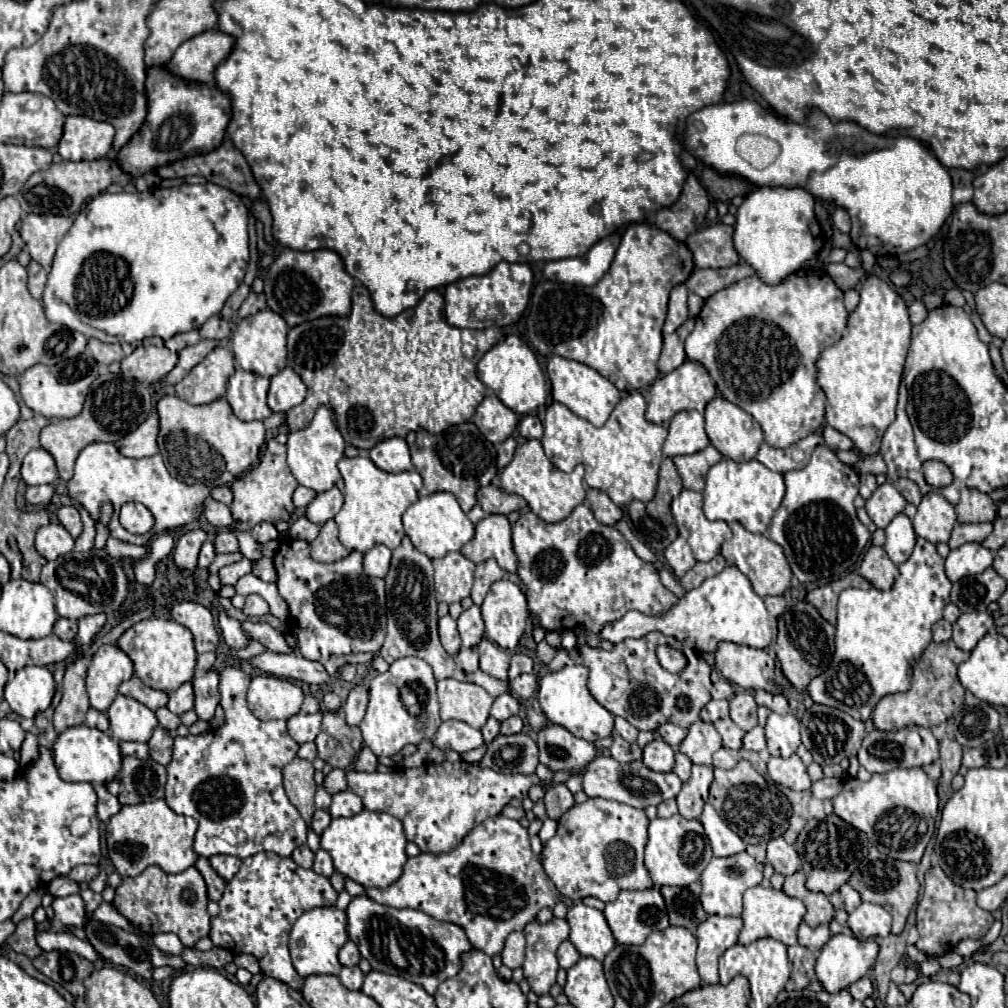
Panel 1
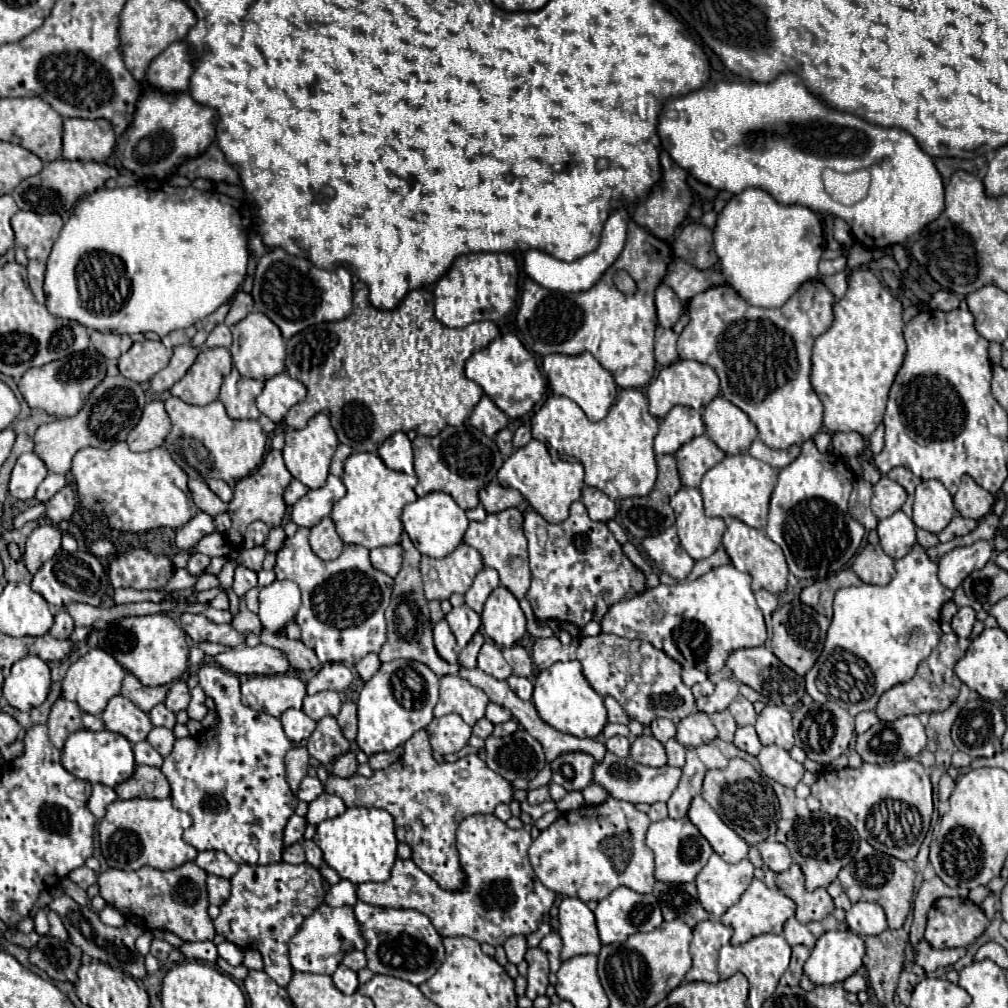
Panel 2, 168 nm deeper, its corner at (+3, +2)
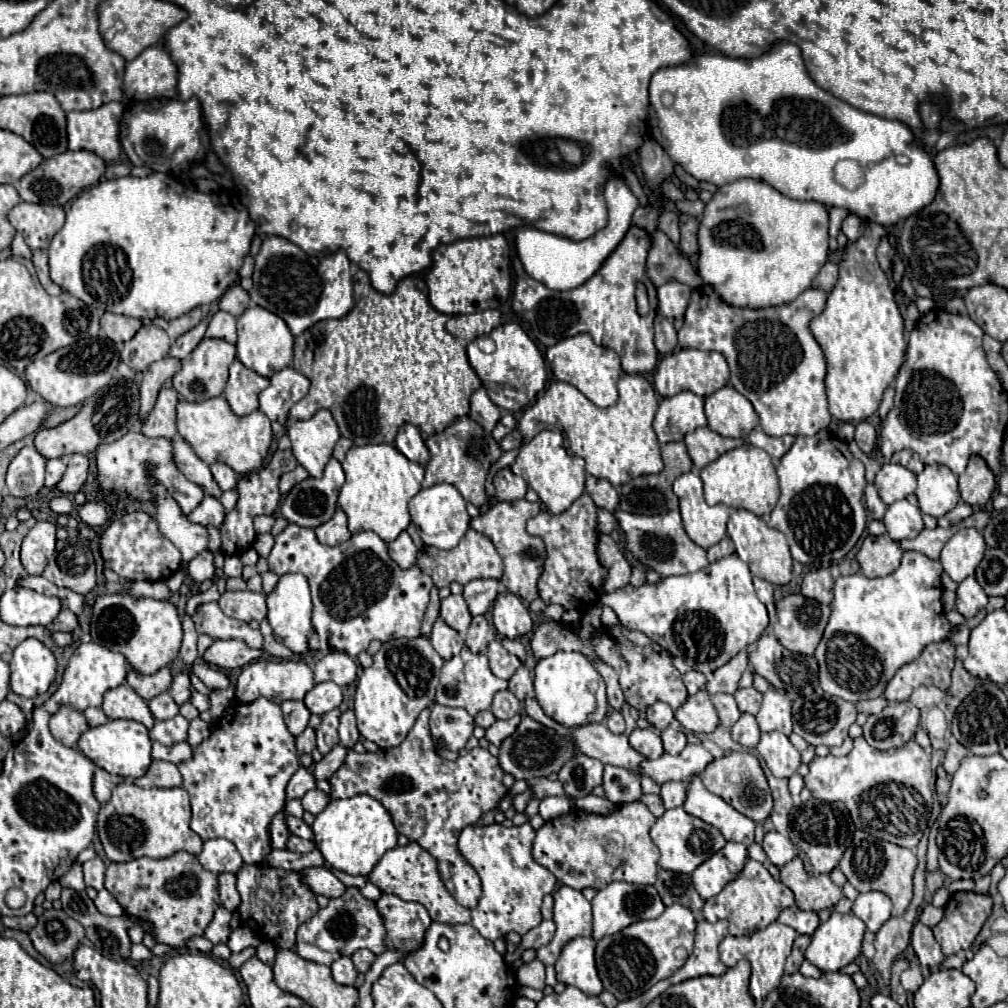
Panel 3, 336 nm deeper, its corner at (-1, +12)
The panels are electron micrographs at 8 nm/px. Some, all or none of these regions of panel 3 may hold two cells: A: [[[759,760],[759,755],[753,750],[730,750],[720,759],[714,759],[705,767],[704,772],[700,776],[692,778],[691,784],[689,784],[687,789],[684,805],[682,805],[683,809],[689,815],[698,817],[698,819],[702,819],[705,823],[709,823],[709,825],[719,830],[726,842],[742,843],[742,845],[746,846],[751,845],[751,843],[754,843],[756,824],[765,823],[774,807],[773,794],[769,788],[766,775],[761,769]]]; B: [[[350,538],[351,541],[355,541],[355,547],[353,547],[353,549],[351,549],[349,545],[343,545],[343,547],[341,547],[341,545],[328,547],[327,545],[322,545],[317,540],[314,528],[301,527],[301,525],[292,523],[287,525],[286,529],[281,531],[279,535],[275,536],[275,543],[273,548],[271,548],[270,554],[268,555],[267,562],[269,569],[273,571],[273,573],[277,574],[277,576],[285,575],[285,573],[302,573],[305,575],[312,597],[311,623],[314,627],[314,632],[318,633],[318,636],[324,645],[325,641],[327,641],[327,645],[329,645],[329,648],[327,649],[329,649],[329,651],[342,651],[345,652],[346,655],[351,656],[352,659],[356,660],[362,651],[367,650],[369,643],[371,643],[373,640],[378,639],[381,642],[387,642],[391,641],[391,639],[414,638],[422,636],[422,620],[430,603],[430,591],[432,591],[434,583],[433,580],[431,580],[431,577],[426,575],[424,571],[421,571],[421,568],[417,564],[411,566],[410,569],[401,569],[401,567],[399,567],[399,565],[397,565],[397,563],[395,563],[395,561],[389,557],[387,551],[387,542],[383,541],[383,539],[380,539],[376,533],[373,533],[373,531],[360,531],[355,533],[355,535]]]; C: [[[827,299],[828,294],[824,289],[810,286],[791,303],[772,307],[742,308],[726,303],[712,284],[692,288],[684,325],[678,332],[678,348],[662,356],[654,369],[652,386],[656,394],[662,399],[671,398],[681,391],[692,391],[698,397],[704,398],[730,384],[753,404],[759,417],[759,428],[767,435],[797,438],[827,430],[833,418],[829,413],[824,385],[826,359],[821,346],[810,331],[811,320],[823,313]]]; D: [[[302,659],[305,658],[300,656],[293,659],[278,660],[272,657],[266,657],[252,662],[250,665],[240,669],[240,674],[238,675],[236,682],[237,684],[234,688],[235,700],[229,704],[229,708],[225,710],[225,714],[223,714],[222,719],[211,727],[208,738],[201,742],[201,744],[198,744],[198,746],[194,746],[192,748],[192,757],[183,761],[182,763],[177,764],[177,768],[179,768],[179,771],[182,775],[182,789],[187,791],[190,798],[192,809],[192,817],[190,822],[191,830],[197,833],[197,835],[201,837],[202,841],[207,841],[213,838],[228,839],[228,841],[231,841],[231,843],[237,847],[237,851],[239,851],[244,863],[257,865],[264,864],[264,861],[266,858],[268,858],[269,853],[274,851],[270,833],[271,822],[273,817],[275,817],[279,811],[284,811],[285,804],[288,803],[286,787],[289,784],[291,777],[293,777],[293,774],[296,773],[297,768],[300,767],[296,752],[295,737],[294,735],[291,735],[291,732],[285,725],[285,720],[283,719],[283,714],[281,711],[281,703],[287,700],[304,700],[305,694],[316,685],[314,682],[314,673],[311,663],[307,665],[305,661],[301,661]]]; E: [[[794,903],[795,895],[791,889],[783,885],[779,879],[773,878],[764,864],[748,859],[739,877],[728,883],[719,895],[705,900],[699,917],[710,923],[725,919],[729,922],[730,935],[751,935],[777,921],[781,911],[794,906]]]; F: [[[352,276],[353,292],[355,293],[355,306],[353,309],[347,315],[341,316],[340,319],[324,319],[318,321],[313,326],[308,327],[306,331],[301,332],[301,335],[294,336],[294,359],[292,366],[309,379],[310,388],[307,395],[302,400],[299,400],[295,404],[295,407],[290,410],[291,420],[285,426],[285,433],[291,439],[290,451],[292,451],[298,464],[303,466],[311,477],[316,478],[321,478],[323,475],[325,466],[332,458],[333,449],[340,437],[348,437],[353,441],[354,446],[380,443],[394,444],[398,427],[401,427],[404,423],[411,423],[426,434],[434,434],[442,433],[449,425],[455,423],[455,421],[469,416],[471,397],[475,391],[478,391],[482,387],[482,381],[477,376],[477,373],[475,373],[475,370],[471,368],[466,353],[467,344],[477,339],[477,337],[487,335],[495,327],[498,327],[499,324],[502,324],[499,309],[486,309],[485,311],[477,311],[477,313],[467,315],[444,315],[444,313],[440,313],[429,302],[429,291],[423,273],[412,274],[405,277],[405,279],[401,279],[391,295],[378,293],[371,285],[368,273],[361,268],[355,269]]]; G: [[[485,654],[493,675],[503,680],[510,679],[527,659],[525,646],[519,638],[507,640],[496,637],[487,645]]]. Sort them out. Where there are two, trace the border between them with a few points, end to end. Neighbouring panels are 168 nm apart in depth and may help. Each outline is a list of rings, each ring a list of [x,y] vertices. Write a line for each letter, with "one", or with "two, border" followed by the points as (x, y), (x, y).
A: two, border (700, 776), (700, 781), (708, 790), (717, 794), (729, 805), (748, 816), (755, 824)
B: one
C: two, border (678, 348), (716, 350), (726, 361), (729, 372), (727, 381), (729, 383)
D: two, border (235, 700), (249, 702), (259, 696), (264, 696), (280, 706)
E: one
F: two, border (291, 419), (309, 418), (317, 410), (326, 408), (332, 415), (342, 436)
G: two, border (501, 639), (501, 643), (522, 663)

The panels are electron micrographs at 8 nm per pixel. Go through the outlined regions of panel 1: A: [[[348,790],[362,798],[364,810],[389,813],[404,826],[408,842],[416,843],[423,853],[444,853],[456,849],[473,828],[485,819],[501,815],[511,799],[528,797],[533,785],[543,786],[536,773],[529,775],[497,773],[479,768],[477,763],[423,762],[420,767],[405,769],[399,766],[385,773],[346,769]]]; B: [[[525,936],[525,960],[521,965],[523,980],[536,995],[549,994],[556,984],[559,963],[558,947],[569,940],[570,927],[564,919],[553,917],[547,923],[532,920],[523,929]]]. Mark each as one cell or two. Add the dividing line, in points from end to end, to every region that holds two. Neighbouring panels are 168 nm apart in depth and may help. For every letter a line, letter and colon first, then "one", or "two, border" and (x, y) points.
A: one
B: one

